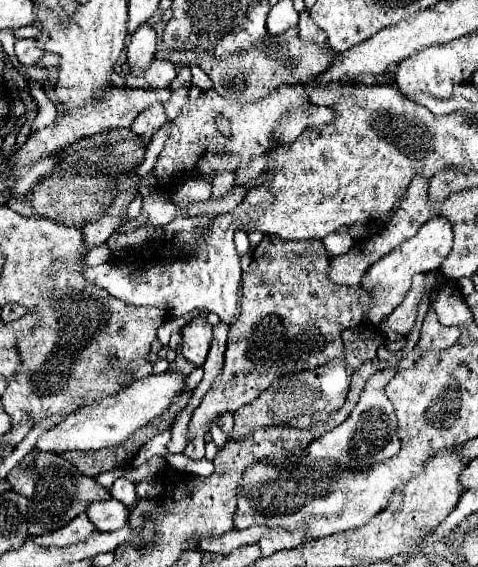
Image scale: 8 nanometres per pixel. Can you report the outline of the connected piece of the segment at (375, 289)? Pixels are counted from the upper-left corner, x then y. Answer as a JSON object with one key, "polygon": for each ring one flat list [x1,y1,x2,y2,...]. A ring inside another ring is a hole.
{"polygon":[[437,215,431,217,413,239,403,241,399,247,395,247,393,251,389,251,387,255,383,255,375,265,369,267,367,275,371,279,369,287,365,287,365,291,369,291,369,295,373,297,373,307,371,311,367,311,367,321,371,325,379,325,381,319,385,315,389,315,407,295,409,287,411,287,411,279,415,273,425,273,425,271,437,271,443,263,443,259,449,255,453,245,453,231,451,231,451,223]]}

